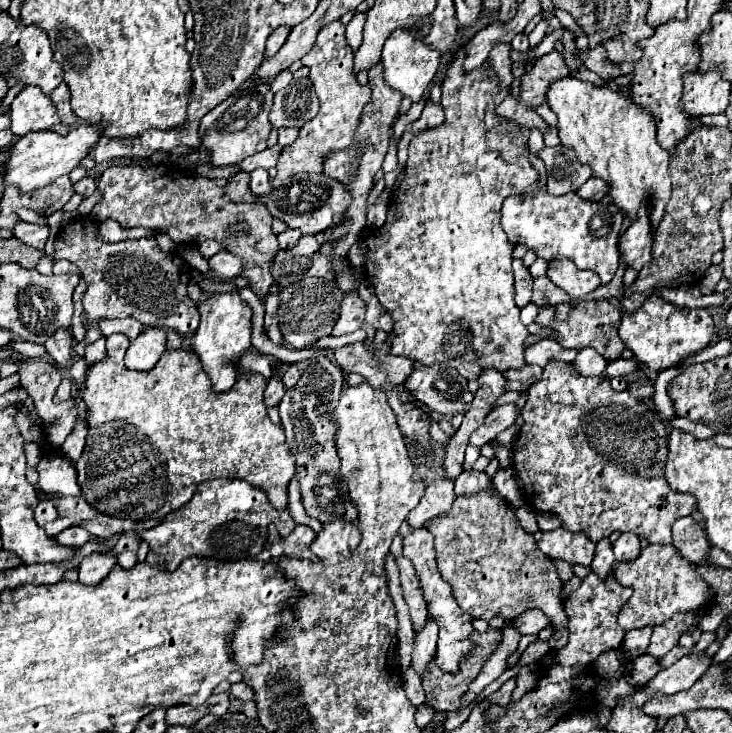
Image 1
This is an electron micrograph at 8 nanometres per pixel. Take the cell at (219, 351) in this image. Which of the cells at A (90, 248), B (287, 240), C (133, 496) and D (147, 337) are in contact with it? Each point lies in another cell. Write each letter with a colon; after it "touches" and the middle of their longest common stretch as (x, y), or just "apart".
A: touches (199, 317)
B: apart
C: touches (208, 374)
D: apart

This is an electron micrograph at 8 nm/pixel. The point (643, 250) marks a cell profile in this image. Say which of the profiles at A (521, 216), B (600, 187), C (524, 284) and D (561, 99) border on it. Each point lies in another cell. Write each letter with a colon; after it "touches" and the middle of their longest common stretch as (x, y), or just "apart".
A: touches (617, 246)
B: apart
C: apart
D: touches (649, 219)

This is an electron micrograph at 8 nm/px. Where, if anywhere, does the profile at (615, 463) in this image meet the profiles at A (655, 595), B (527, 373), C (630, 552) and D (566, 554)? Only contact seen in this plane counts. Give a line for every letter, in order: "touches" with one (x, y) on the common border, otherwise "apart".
A: touches (660, 543)
B: touches (540, 378)
C: touches (633, 532)
D: touches (580, 533)

